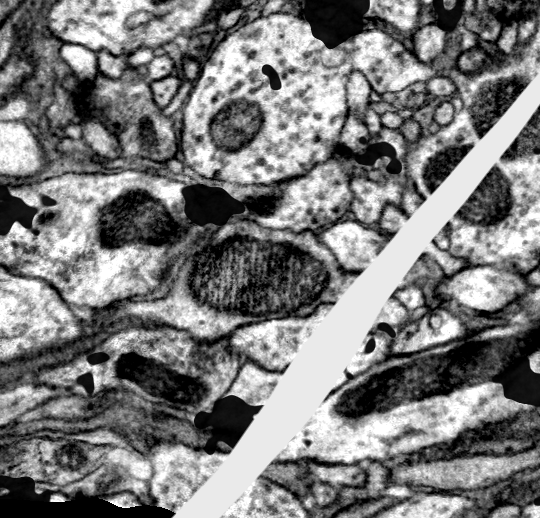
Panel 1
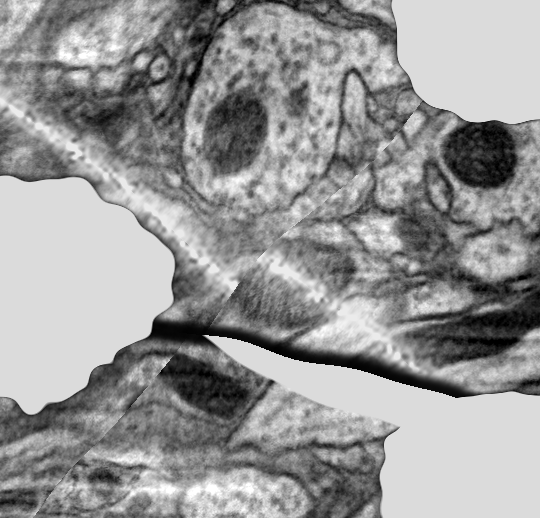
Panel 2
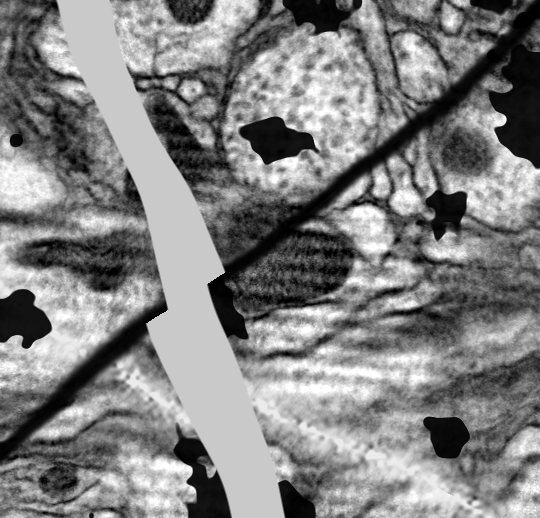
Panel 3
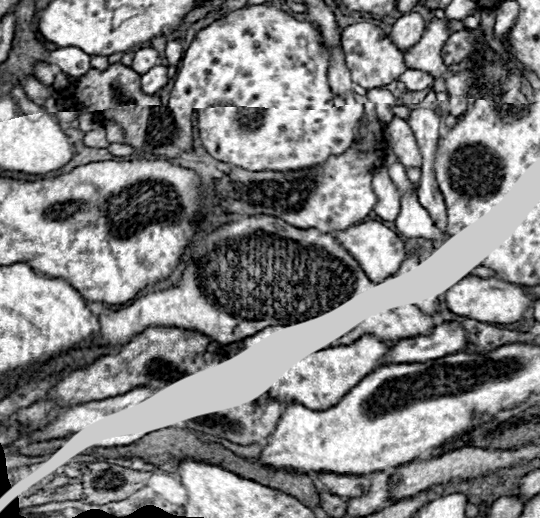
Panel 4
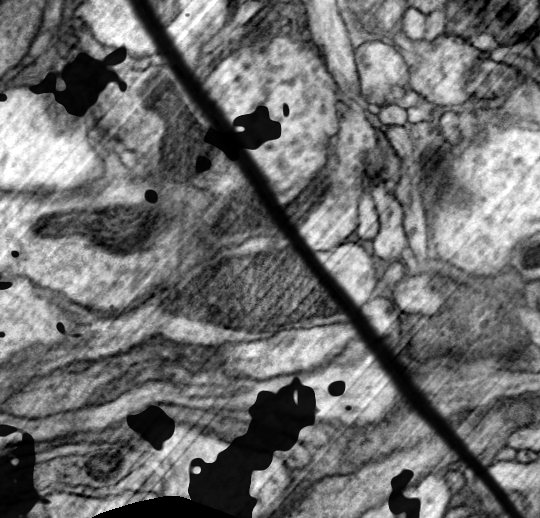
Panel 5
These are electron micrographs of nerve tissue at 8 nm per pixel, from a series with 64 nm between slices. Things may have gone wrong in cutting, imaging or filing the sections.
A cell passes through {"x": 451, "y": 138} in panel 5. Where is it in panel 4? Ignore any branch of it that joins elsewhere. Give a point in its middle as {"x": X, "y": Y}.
{"x": 459, "y": 105}

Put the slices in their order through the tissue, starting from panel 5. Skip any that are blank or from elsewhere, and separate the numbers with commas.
5, 3, 4, 1, 2

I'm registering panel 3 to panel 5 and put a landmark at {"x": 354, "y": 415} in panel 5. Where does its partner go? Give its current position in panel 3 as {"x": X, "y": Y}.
{"x": 342, "y": 399}

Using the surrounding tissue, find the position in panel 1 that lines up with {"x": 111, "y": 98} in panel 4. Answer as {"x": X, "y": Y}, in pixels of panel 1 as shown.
{"x": 124, "y": 104}

